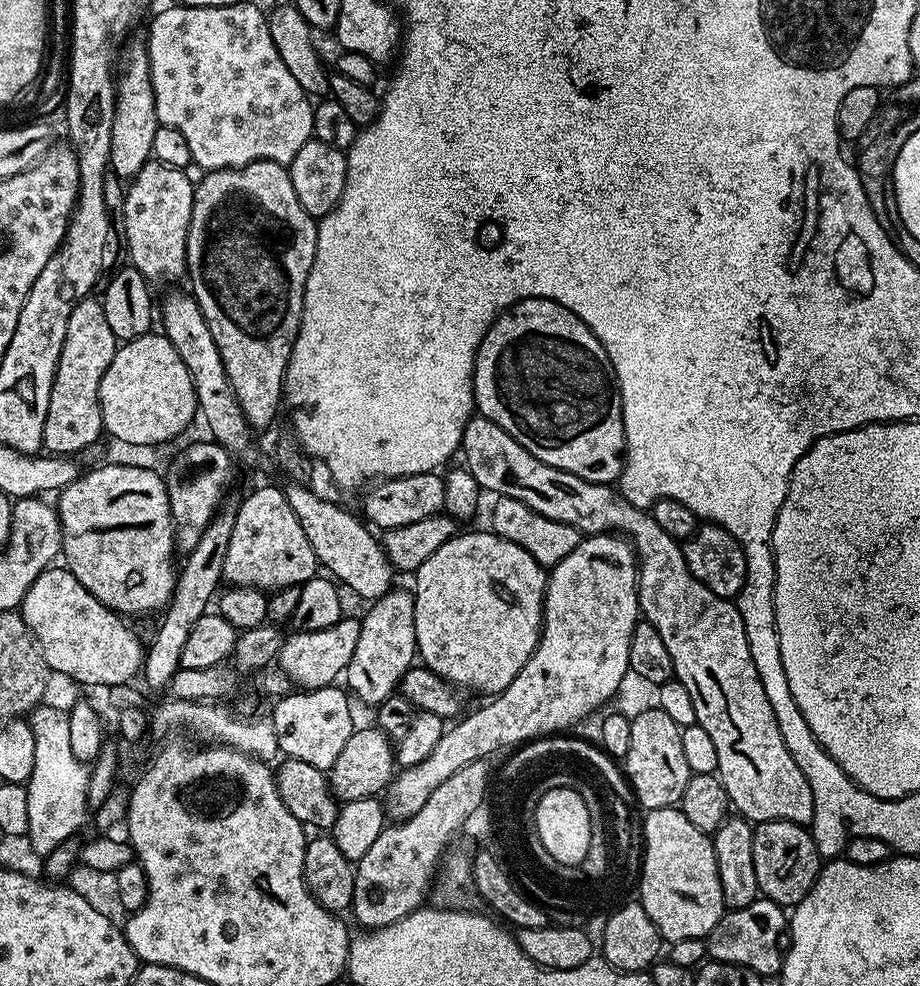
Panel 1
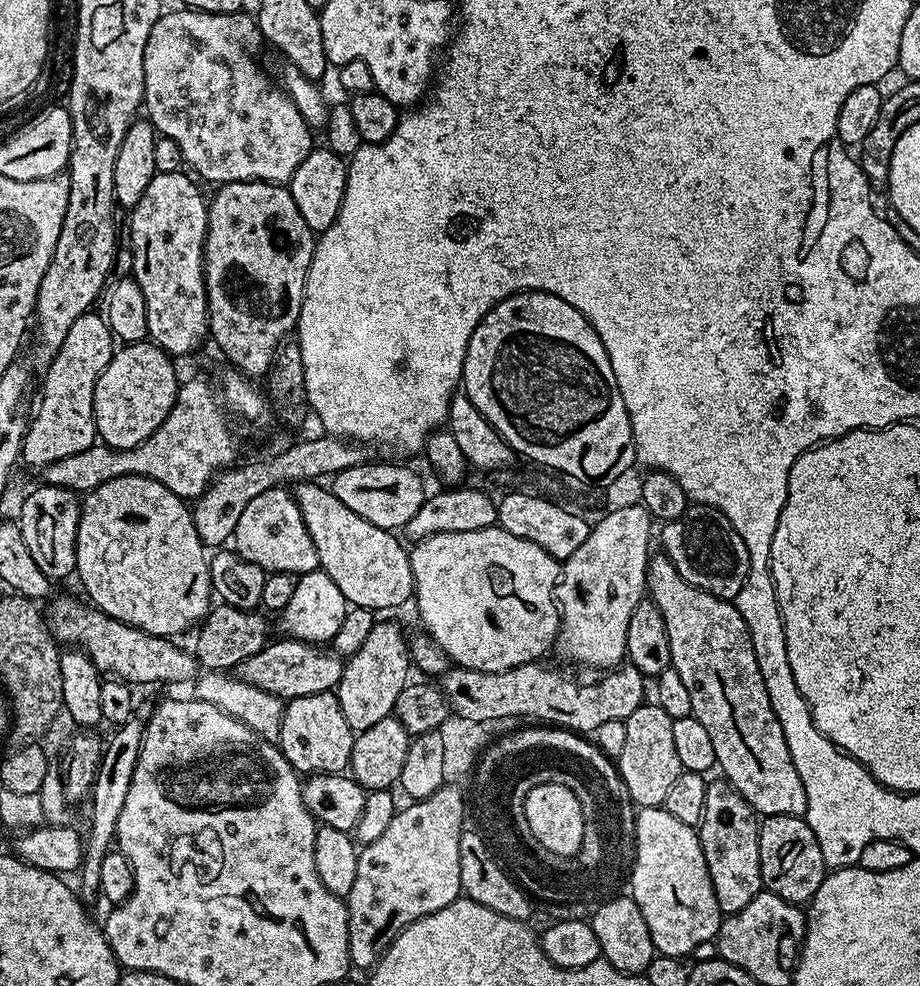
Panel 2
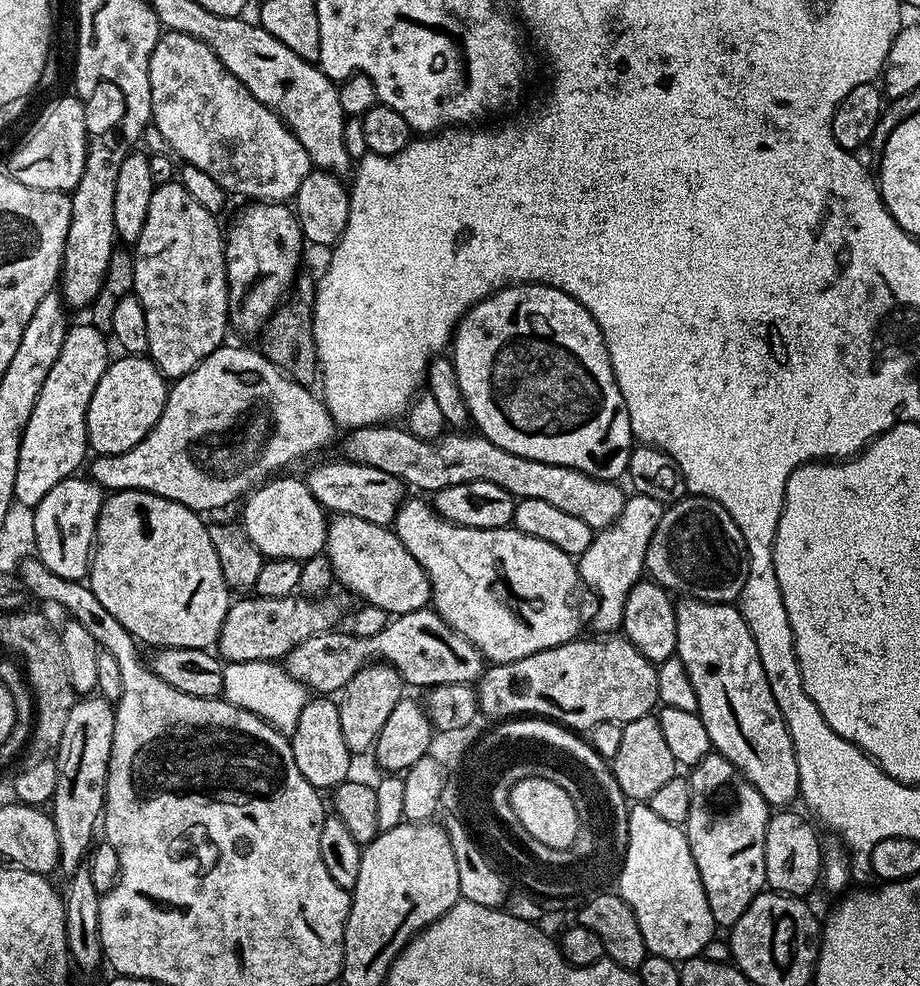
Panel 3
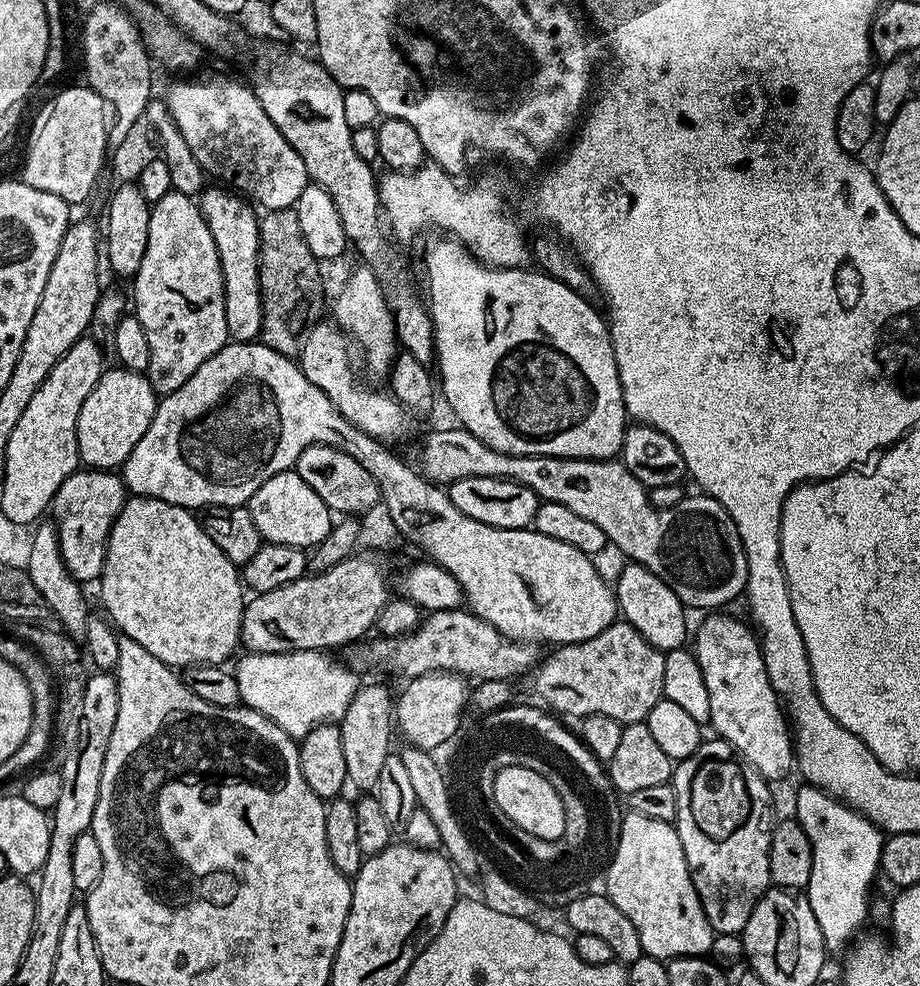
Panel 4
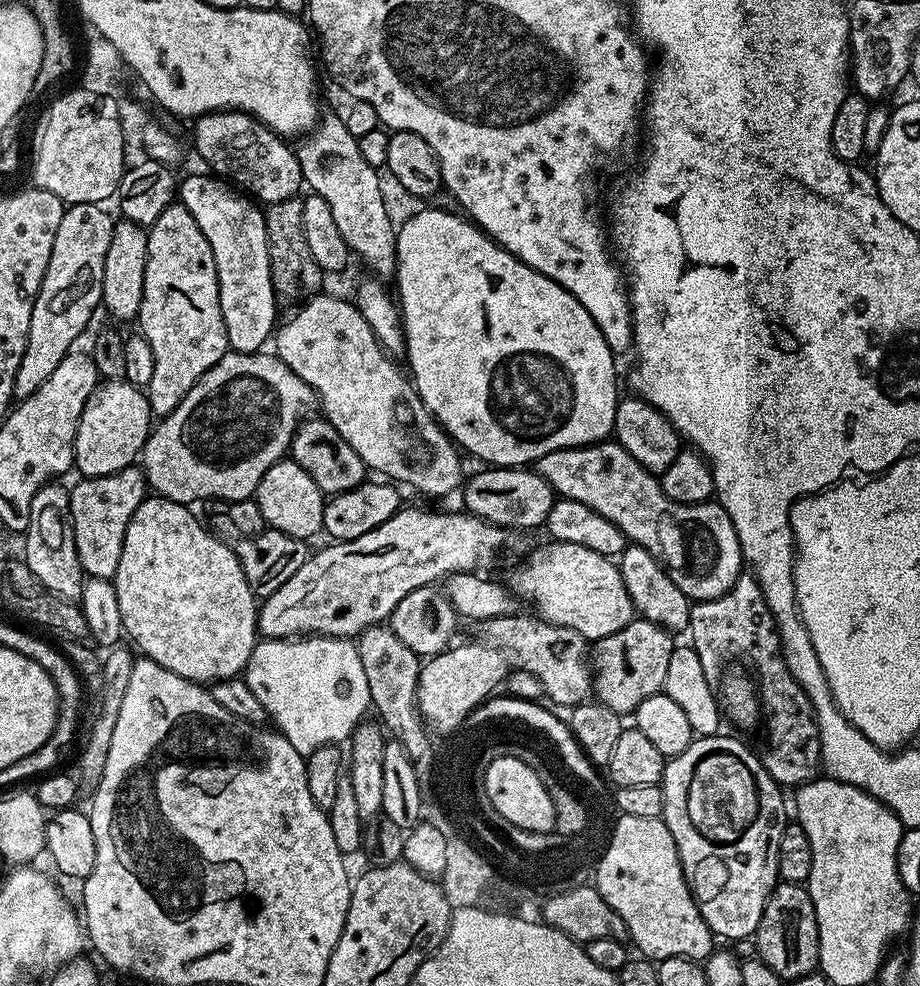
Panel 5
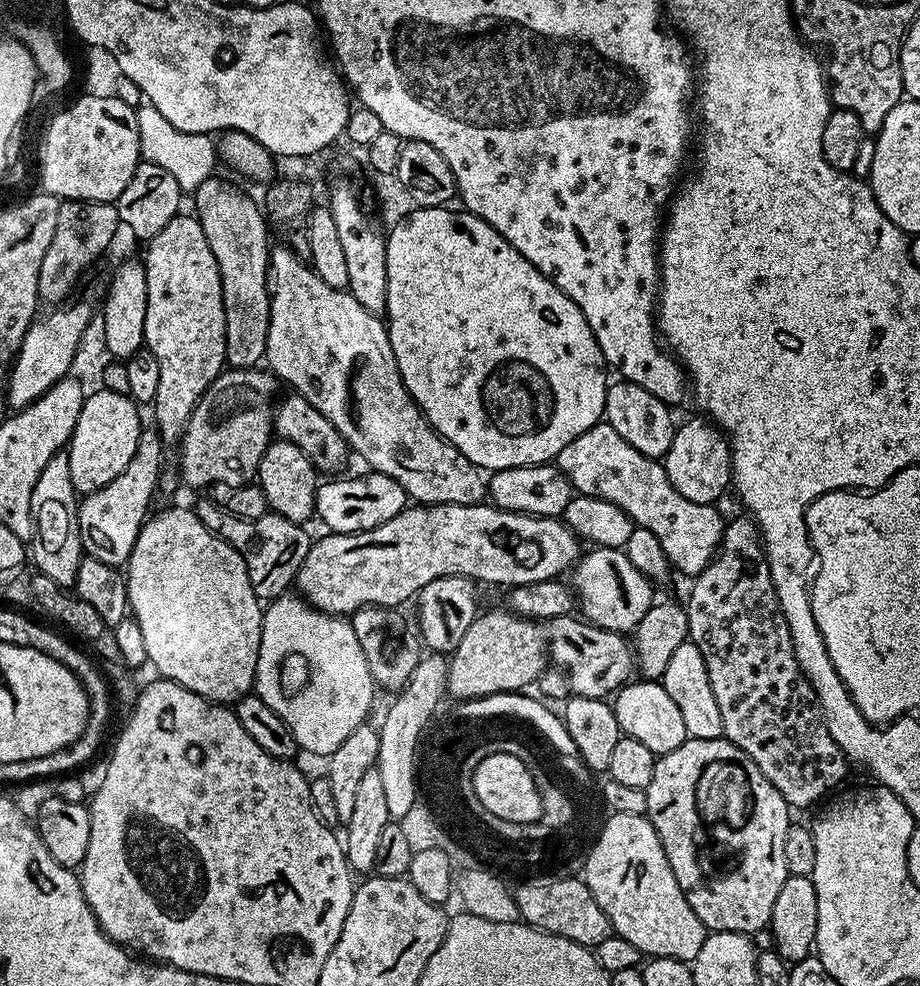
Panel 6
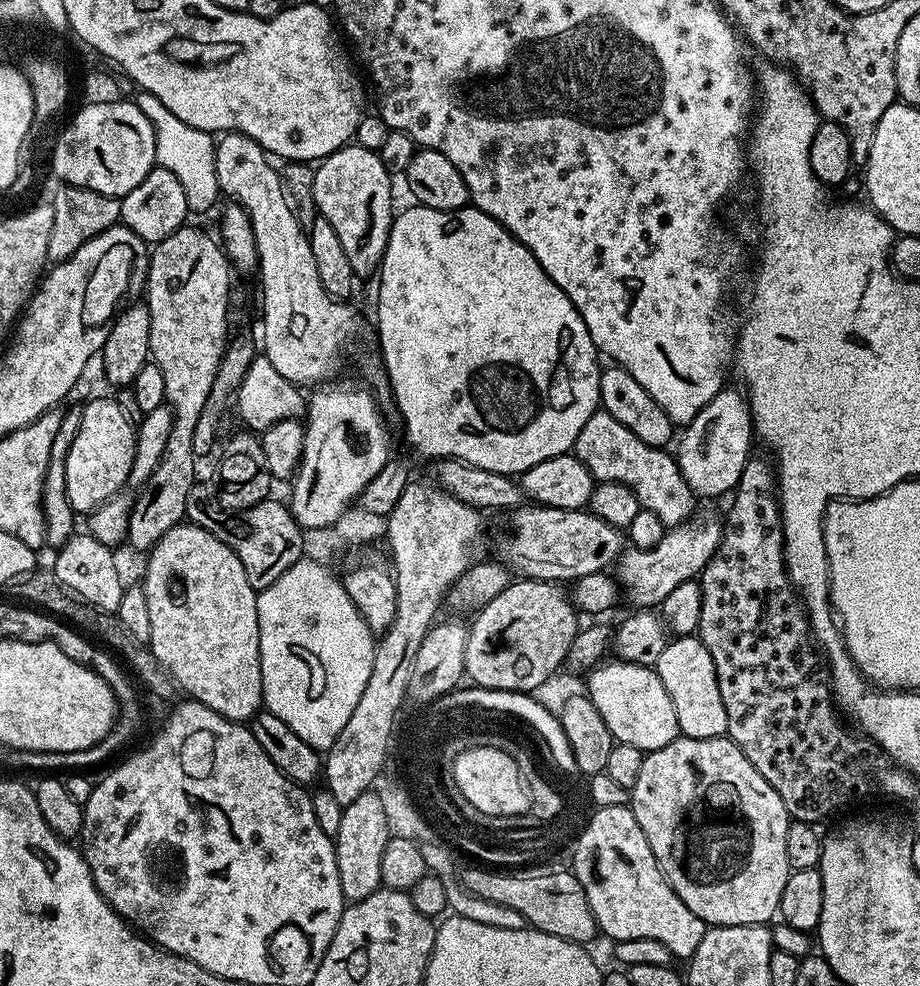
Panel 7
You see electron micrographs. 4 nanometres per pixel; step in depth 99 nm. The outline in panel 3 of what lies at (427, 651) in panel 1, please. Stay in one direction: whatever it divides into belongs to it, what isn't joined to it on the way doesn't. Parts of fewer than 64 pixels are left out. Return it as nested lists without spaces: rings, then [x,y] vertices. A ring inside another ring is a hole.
[[[424,498],[405,499],[396,511],[396,536],[424,567],[432,583],[431,607],[458,634],[462,634],[492,664],[514,662],[538,650],[550,650],[577,639],[580,632],[580,612],[572,601],[572,591],[578,588],[578,564],[558,546],[530,538],[515,526],[507,528],[467,528],[452,524],[436,513]]]

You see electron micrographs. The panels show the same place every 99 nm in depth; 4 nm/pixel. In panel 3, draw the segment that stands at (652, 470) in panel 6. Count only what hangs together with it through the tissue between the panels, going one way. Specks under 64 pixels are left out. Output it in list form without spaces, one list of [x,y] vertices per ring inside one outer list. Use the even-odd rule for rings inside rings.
[[[385,422],[382,424],[368,424],[365,428],[353,428],[343,433],[342,439],[339,441],[340,452],[339,455],[343,457],[349,464],[365,464],[366,466],[374,466],[374,470],[382,470],[386,474],[390,474],[394,478],[398,478],[409,489],[417,488],[417,493],[420,494],[435,494],[438,490],[442,490],[446,486],[458,486],[462,482],[494,482],[494,486],[502,486],[502,490],[506,490],[510,495],[516,497],[517,500],[525,500],[526,498],[542,498],[542,502],[550,502],[554,506],[558,506],[558,510],[562,510],[565,514],[571,514],[573,518],[582,518],[582,522],[586,522],[586,526],[590,526],[593,530],[599,530],[601,528],[608,528],[612,523],[622,514],[624,509],[624,502],[626,499],[626,492],[623,492],[619,487],[619,483],[610,480],[599,480],[593,476],[587,476],[582,474],[578,470],[573,468],[567,468],[566,466],[558,466],[557,464],[551,464],[550,462],[538,462],[534,458],[522,458],[522,454],[510,454],[510,450],[502,450],[502,446],[494,446],[494,442],[490,442],[487,438],[479,434],[471,434],[472,436],[460,436],[464,434],[445,434],[438,440],[423,440],[418,438],[414,433],[409,432],[407,427],[400,426],[392,422]],[[685,495],[678,503],[665,507],[662,522],[654,530],[652,541],[648,544],[644,566],[647,575],[657,584],[677,594],[693,600],[709,600],[715,604],[735,601],[748,577],[748,547],[740,533],[740,525],[730,518],[730,514],[718,502],[705,496]]]

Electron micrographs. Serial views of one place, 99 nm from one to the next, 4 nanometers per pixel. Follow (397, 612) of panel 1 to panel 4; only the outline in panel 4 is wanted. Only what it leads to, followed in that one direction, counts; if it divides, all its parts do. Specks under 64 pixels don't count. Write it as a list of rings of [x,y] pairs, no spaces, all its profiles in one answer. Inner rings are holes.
[[[368,684],[357,688],[350,706],[346,710],[344,717],[338,721],[340,733],[342,734],[342,751],[346,757],[346,774],[348,784],[351,787],[364,788],[360,790],[375,789],[378,782],[378,774],[382,774],[382,765],[386,763],[386,758],[393,751],[392,732],[394,736],[394,696],[388,693],[380,684]]]

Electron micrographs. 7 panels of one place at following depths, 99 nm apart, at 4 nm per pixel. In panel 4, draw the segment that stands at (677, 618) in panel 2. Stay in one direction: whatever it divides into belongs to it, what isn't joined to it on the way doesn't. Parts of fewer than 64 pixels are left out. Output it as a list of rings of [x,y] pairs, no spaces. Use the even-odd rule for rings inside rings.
[[[708,614],[700,625],[695,625],[694,628],[694,651],[696,653],[696,661],[698,666],[702,666],[702,678],[706,678],[706,690],[710,694],[710,724],[711,727],[716,727],[715,735],[719,739],[724,740],[730,746],[734,746],[737,752],[744,757],[746,762],[750,762],[750,766],[754,766],[754,770],[758,770],[758,774],[763,780],[775,782],[780,780],[788,771],[793,771],[794,768],[794,736],[790,731],[789,721],[786,719],[786,713],[780,703],[780,697],[777,696],[776,691],[770,686],[770,678],[766,674],[766,666],[764,665],[764,655],[760,653],[761,643],[758,639],[757,633],[753,631],[747,623],[743,624],[740,620],[735,620],[732,616],[720,616],[724,614]]]

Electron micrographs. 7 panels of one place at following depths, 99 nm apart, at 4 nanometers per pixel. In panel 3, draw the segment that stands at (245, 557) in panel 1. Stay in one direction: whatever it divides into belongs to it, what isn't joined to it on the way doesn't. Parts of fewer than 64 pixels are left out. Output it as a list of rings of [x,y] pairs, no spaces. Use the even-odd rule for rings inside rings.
[[[280,474],[265,480],[243,501],[244,533],[269,560],[290,558],[303,562],[325,551],[329,517],[326,515],[326,510],[314,498],[314,494],[310,494],[303,479],[295,480],[292,476],[284,475],[288,474]]]

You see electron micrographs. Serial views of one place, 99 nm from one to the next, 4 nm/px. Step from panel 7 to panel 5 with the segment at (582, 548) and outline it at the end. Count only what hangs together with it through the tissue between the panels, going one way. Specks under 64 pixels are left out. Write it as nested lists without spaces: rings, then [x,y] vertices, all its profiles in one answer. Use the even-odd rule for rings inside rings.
[[[404,506],[385,524],[358,538],[328,542],[325,548],[317,552],[315,549],[308,560],[302,562],[294,578],[282,582],[274,594],[263,597],[256,614],[259,635],[269,640],[290,640],[305,636],[356,638],[367,628],[383,625],[394,606],[398,606],[406,594],[435,585],[454,572],[488,570],[484,568],[490,567],[495,560],[519,561],[529,551],[530,544],[520,537],[523,535],[519,531],[499,528],[497,524],[488,524],[467,511],[459,511],[427,512],[424,508]]]

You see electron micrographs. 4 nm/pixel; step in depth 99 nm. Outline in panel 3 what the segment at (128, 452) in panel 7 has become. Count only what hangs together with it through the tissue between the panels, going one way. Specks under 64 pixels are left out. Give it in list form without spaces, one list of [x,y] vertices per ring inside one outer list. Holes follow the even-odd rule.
[[[124,354],[121,360],[113,359],[108,369],[102,374],[94,394],[90,398],[90,406],[86,414],[88,427],[88,447],[96,456],[113,456],[122,454],[133,448],[158,422],[162,410],[166,406],[166,398],[170,387],[169,381],[158,370],[152,359],[144,354]]]

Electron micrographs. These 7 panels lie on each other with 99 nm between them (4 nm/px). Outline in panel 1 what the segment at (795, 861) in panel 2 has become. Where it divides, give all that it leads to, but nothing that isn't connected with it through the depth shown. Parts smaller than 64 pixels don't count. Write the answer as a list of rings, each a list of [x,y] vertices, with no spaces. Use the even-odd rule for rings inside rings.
[[[761,820],[752,829],[754,834],[754,874],[758,878],[760,896],[772,900],[781,906],[795,906],[806,898],[806,894],[814,886],[822,867],[822,857],[811,831],[805,825],[786,822],[785,820]]]

